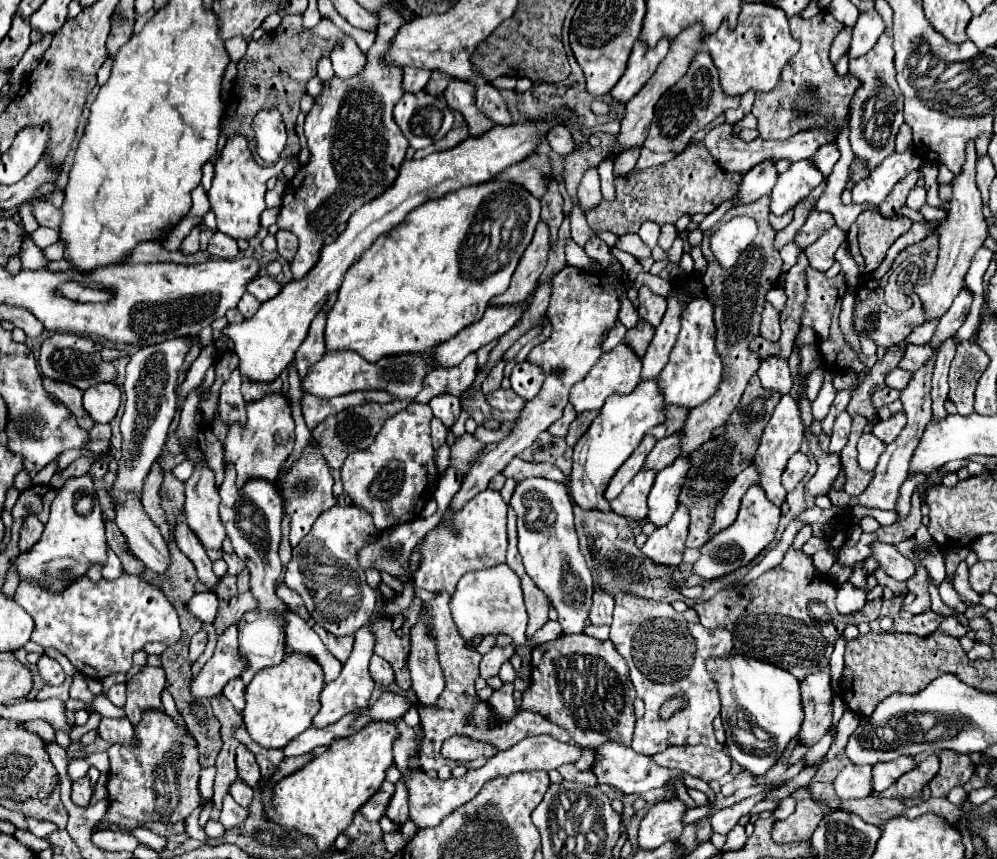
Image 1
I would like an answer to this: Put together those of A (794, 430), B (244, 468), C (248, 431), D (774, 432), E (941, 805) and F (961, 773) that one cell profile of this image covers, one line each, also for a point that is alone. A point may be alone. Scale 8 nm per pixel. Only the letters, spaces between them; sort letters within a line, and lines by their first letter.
A D
B C
E
F

